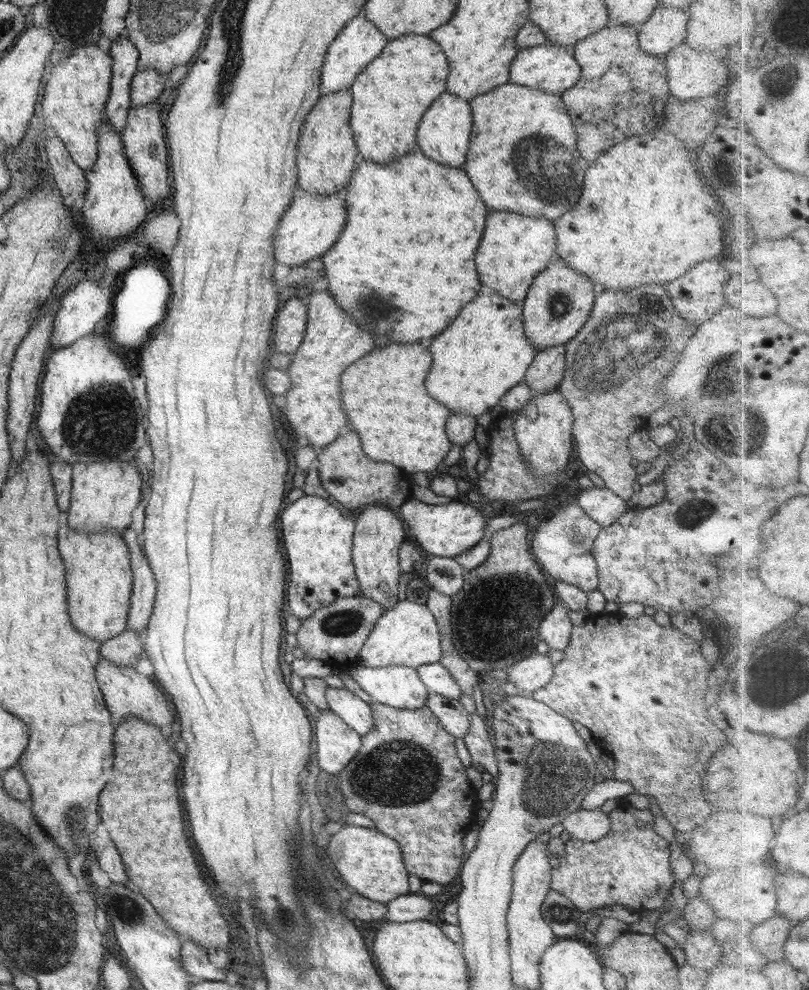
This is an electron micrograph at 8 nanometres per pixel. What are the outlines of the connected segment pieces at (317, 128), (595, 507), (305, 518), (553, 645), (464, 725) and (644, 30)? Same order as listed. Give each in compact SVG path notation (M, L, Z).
M349 88L321 95L303 120L297 146L298 182L311 196L338 194L348 186L354 169L363 161L350 127L352 104Z
M607 487L582 490L576 499L581 509L602 527L614 524L622 513L627 514L627 501L612 493Z
M304 495L292 501L280 513L280 538L284 542L290 580L286 584L286 611L300 621L314 616L318 610L330 606L338 598L360 596L360 583L356 579L352 562L354 518L346 516L335 502L317 495Z
M558 602L538 626L539 638L545 640L550 649L563 651L570 642L573 625L568 609L564 603Z
M430 693L427 698L427 708L438 718L444 730L447 730L452 737L459 740L468 734L471 715L459 700Z
M658 3L648 20L638 27L638 45L650 55L664 56L686 41L688 10Z

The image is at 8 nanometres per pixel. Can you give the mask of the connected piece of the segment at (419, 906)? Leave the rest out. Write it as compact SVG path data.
M421 893L402 894L398 898L394 898L386 904L388 912L384 914L384 918L390 922L414 922L415 920L426 920L432 914L432 900L421 895Z

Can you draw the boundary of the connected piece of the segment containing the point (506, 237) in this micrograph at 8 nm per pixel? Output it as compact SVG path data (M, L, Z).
M494 212L488 216L486 230L476 254L476 268L486 290L496 291L510 301L522 302L534 278L555 259L557 235L554 222L514 212Z

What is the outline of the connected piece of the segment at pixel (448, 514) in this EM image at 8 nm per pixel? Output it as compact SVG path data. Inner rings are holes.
M410 498L398 510L398 517L410 528L414 541L427 555L453 558L470 550L484 539L486 522L477 506L462 502L445 504L424 504L420 500Z

